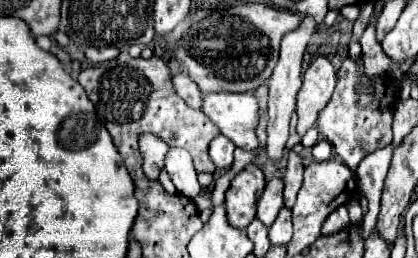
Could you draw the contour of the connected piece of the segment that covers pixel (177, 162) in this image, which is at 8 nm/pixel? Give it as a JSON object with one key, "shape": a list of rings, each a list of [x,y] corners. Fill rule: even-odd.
{"shape":[[[169,148],[165,170],[169,172],[179,194],[195,198],[201,192],[201,184],[197,182],[197,172],[193,168],[191,156],[185,148]]]}

